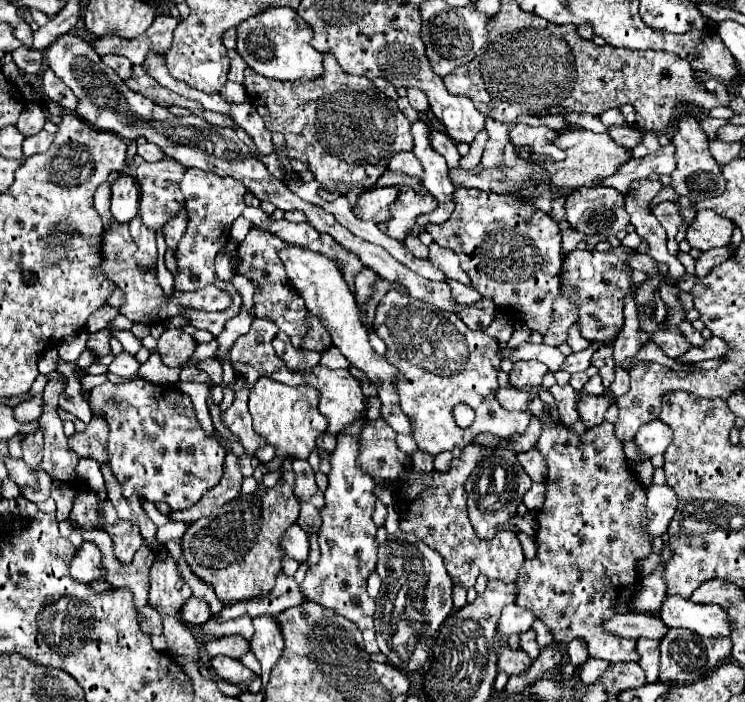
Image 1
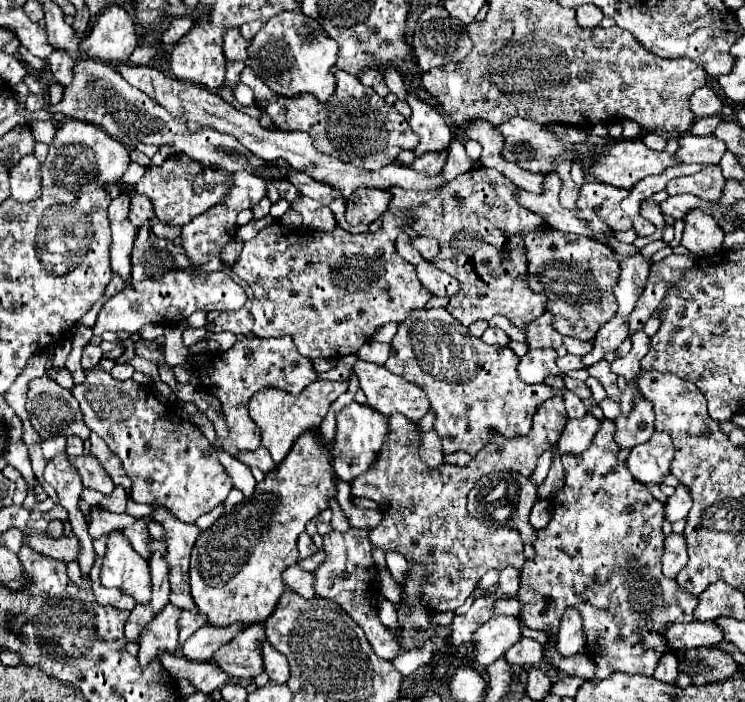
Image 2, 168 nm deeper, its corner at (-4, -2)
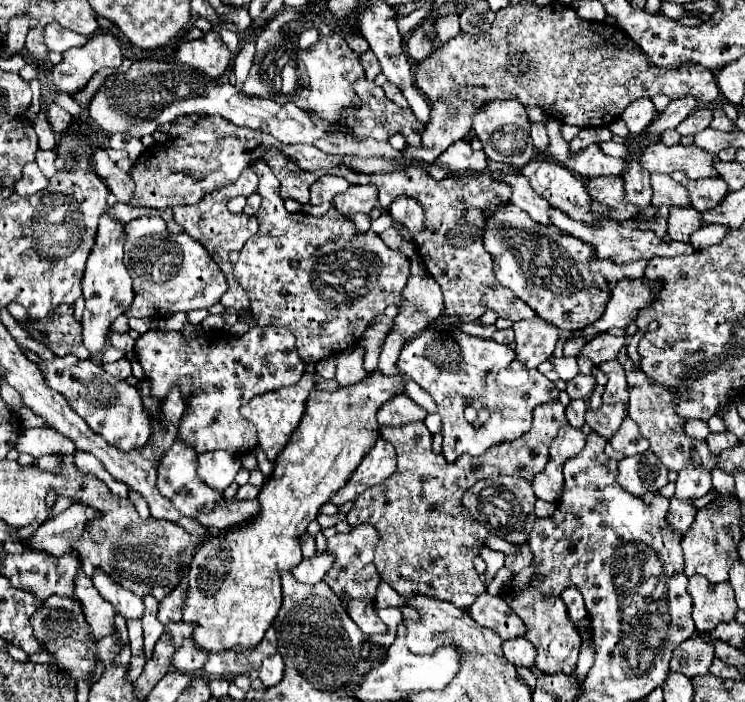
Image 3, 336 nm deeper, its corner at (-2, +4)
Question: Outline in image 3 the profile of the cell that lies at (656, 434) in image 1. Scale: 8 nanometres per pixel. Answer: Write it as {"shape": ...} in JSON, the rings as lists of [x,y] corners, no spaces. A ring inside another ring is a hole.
{"shape":[[[650,450],[642,456],[622,458],[618,468],[620,468],[618,484],[634,496],[658,492],[662,486],[668,484],[668,480],[666,480],[668,470],[660,468],[658,458]]]}

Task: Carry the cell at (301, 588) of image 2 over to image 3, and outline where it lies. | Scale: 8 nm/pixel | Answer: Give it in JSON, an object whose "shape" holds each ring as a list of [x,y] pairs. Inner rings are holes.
{"shape":[[[324,550],[316,554],[314,558],[302,560],[296,568],[292,568],[292,574],[302,584],[318,584],[326,576],[332,564],[334,564],[334,556],[328,550]]]}

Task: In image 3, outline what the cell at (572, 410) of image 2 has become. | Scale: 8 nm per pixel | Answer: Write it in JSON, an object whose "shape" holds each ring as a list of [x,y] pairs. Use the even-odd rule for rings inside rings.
{"shape":[[[572,400],[570,406],[566,408],[566,416],[570,426],[582,428],[584,426],[584,412],[586,412],[586,402],[584,400]]]}

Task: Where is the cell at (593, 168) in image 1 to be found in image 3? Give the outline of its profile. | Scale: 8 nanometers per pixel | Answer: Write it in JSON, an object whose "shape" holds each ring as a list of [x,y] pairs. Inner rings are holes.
{"shape":[[[652,144],[642,154],[642,168],[652,172],[666,172],[672,174],[676,170],[684,172],[688,178],[716,178],[720,176],[714,164],[720,162],[718,156],[692,146],[666,146],[666,144]]]}

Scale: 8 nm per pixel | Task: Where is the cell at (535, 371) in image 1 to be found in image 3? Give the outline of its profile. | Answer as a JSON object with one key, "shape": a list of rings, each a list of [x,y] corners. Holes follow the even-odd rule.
{"shape":[[[540,316],[514,322],[512,328],[516,332],[516,354],[530,368],[548,360],[560,340],[560,330]]]}

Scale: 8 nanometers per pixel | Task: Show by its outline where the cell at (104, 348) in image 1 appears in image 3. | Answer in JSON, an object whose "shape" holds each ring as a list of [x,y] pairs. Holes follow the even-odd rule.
{"shape":[[[116,332],[110,336],[110,344],[122,352],[132,352],[132,348],[134,348],[134,340],[130,338],[130,334],[118,334]]]}

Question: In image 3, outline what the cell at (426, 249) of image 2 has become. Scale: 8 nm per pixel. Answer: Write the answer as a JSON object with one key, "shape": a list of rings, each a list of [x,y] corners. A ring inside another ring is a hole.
{"shape":[[[398,196],[398,200],[394,200],[390,204],[390,214],[396,222],[406,226],[412,234],[418,234],[422,224],[424,224],[422,204],[410,196]]]}

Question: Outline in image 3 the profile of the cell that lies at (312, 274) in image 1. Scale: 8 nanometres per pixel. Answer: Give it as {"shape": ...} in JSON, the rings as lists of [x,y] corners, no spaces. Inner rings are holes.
{"shape":[[[406,394],[394,396],[378,410],[378,424],[384,426],[406,426],[426,418],[426,410],[414,404]]]}

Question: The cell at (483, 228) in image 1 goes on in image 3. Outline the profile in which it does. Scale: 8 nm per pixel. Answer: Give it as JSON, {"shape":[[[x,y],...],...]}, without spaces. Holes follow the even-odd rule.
{"shape":[[[274,146],[262,154],[262,160],[272,168],[274,176],[280,180],[280,196],[284,200],[292,198],[298,200],[300,204],[306,204],[306,192],[310,190],[312,182],[316,182],[324,174],[338,174],[346,178],[350,184],[376,186],[378,200],[384,208],[388,208],[392,200],[400,194],[414,196],[418,202],[422,202],[426,214],[424,230],[414,236],[414,242],[418,246],[418,252],[428,272],[442,288],[444,312],[448,316],[456,314],[462,320],[476,320],[486,310],[494,310],[498,312],[500,318],[510,318],[512,322],[518,322],[536,314],[524,300],[518,300],[514,292],[502,288],[498,280],[494,280],[490,254],[482,246],[482,232],[486,228],[484,208],[492,212],[494,206],[508,202],[510,188],[506,188],[506,184],[494,184],[494,180],[490,180],[490,176],[486,174],[460,174],[444,180],[434,180],[426,168],[418,168],[418,166],[408,166],[400,172],[388,172],[388,174],[362,174],[344,164],[332,170],[308,172],[302,168],[298,170],[298,164],[292,162],[284,152],[280,152]]]}

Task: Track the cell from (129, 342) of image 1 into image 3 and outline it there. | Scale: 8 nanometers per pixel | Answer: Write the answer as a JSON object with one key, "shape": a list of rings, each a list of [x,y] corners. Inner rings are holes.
{"shape":[[[254,326],[242,336],[222,334],[222,330],[204,332],[204,334],[200,332],[196,338],[186,338],[182,332],[172,332],[172,330],[148,330],[138,338],[134,352],[144,370],[144,378],[150,382],[152,398],[158,398],[160,402],[164,402],[168,392],[174,386],[180,386],[180,392],[184,398],[184,414],[178,424],[178,434],[180,434],[180,440],[190,444],[198,454],[214,452],[214,450],[242,454],[242,452],[254,450],[258,446],[256,428],[254,424],[242,418],[240,406],[248,404],[250,398],[258,394],[296,384],[306,372],[306,364],[302,364],[300,356],[294,352],[294,336],[290,336],[288,328],[282,328],[282,326],[264,326],[264,328]]]}

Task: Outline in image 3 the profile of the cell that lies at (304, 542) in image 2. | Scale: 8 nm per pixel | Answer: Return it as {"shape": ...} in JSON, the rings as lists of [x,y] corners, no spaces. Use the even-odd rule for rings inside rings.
{"shape":[[[306,532],[306,534],[302,536],[302,540],[300,540],[300,546],[302,546],[302,554],[304,554],[304,558],[310,558],[310,556],[316,554],[316,540],[314,540],[312,534]]]}

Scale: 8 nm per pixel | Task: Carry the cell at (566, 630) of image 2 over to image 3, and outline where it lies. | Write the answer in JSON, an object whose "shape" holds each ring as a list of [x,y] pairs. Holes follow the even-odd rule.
{"shape":[[[570,586],[562,592],[562,600],[568,608],[568,614],[572,618],[572,622],[580,622],[582,618],[586,618],[586,606],[584,606],[584,600],[582,600],[582,594],[578,592],[578,588]]]}

